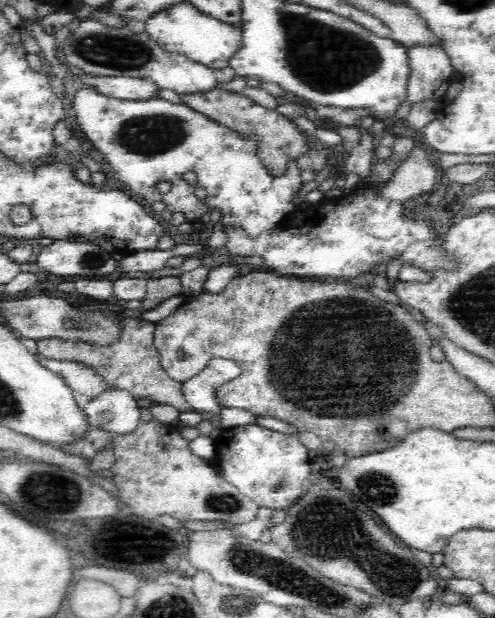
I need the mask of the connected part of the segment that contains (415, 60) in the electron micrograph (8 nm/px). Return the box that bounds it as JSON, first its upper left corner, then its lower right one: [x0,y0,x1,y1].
[405,43,455,104]

